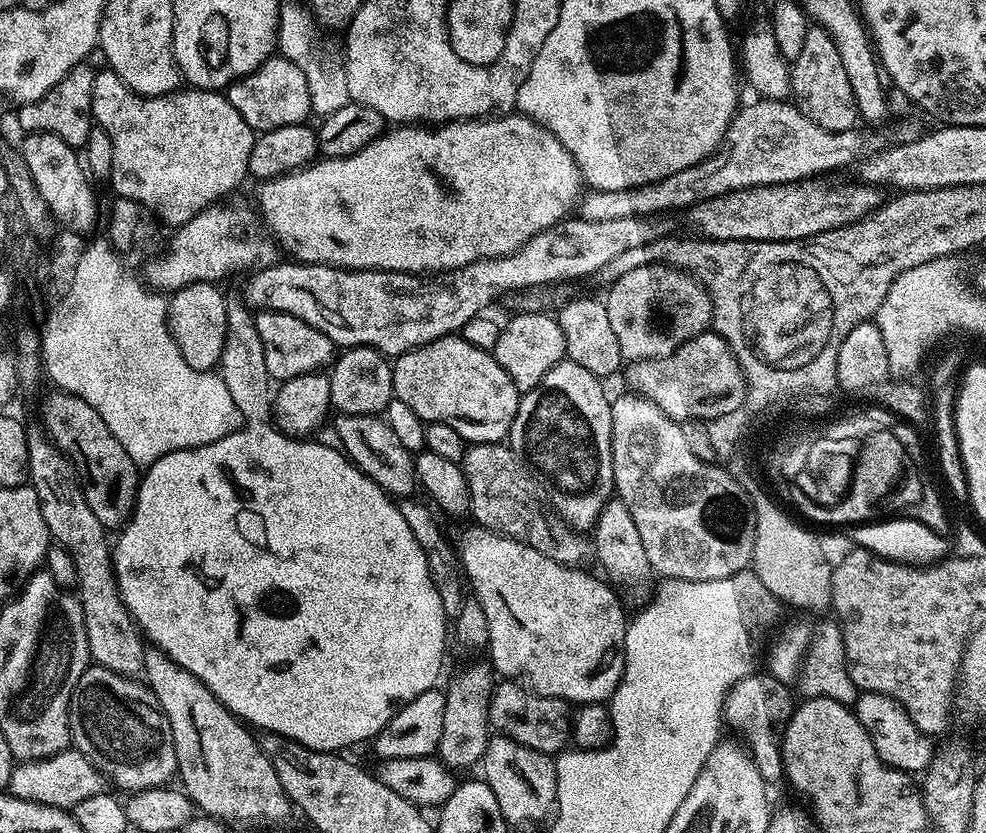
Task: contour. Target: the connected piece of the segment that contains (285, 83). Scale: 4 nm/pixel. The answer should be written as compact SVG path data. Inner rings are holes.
M273 54L269 60L262 62L262 66L258 66L258 70L228 85L226 95L230 106L234 106L234 110L238 110L238 114L246 118L246 122L257 134L278 130L278 126L303 124L309 119L307 116L313 115L306 74L300 69L300 65L279 54Z

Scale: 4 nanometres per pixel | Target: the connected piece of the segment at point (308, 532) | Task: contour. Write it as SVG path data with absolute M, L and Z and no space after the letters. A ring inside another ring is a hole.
M252 424L252 428L246 430L240 428L213 444L178 450L158 458L158 462L151 464L143 473L140 486L136 490L136 506L132 510L132 515L128 517L128 523L117 535L121 536L117 538L116 542L114 540L112 565L115 568L117 588L137 629L145 637L150 636L153 639L151 641L163 649L171 660L178 662L178 666L190 670L190 674L197 676L225 704L233 716L247 725L253 726L252 724L254 724L263 733L282 734L310 750L339 753L341 750L348 750L344 748L350 747L351 744L360 744L363 740L371 741L383 730L386 722L390 722L390 718L399 708L405 708L414 698L418 698L418 694L437 687L436 679L439 678L440 667L444 664L444 639L447 638L448 632L450 636L450 624L446 619L438 590L431 582L430 572L427 570L426 554L423 553L421 546L418 546L417 539L410 532L410 527L406 526L406 521L399 513L393 497L389 496L387 492L383 492L365 472L361 472L341 449L331 448L322 442L316 442L316 444L311 444L311 442L312 440L308 438L293 439L291 436L286 436L277 427L272 432L268 432L268 428L264 428L264 424Z

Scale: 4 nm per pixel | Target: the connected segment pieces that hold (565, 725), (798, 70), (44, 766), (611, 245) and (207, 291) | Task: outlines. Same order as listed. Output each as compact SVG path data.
M504 678L493 687L490 718L497 733L522 746L530 746L530 750L559 754L569 747L574 712L569 701L559 700L557 696L539 696L523 683Z
M815 26L809 27L806 34L806 43L798 58L791 61L792 94L796 108L810 122L822 126L822 130L841 132L847 128L857 127L858 115L854 90L850 90L850 82L846 78L846 70L842 66L842 57L838 55L838 46L826 34L826 30Z
M65 750L45 760L26 760L17 763L8 779L7 791L26 802L38 802L51 808L74 810L78 802L86 802L86 798L94 798L98 794L109 791L110 781L82 753Z
M565 218L560 223L550 226L546 230L542 230L538 234L534 234L534 238L530 238L520 247L517 252L512 252L508 256L495 256L494 258L486 258L478 262L470 262L461 268L450 268L435 274L417 274L414 272L381 272L379 270L349 270L346 268L332 268L329 264L305 264L303 262L291 262L292 264L283 264L277 262L271 264L268 268L261 268L253 271L247 277L248 285L244 288L242 300L248 308L259 310L261 312L285 312L286 314L294 314L294 318L302 318L302 322L306 322L310 326L314 326L322 334L326 334L326 338L330 338L333 345L343 346L344 348L377 348L389 358L401 356L404 352L409 352L415 348L420 348L423 344L429 344L435 340L441 340L444 336L451 336L459 333L466 326L466 322L475 316L481 315L485 311L487 304L495 302L499 296L504 296L507 292L520 292L523 288L540 288L543 284L556 284L559 280L580 280L583 276L593 277L595 272L600 270L606 262L616 258L618 254L622 254L625 250L630 250L634 246L644 246L650 242L654 242L658 235L658 229L655 228L653 221L648 218L614 218L614 222L586 222L579 218Z
M203 280L179 288L167 297L168 333L172 335L182 358L186 358L186 366L194 366L194 370L203 372L211 372L219 365L223 342L226 341L227 299L216 288L219 287L215 283Z

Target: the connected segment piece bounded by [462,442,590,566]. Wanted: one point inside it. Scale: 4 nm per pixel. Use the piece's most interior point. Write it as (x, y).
(498, 486)

